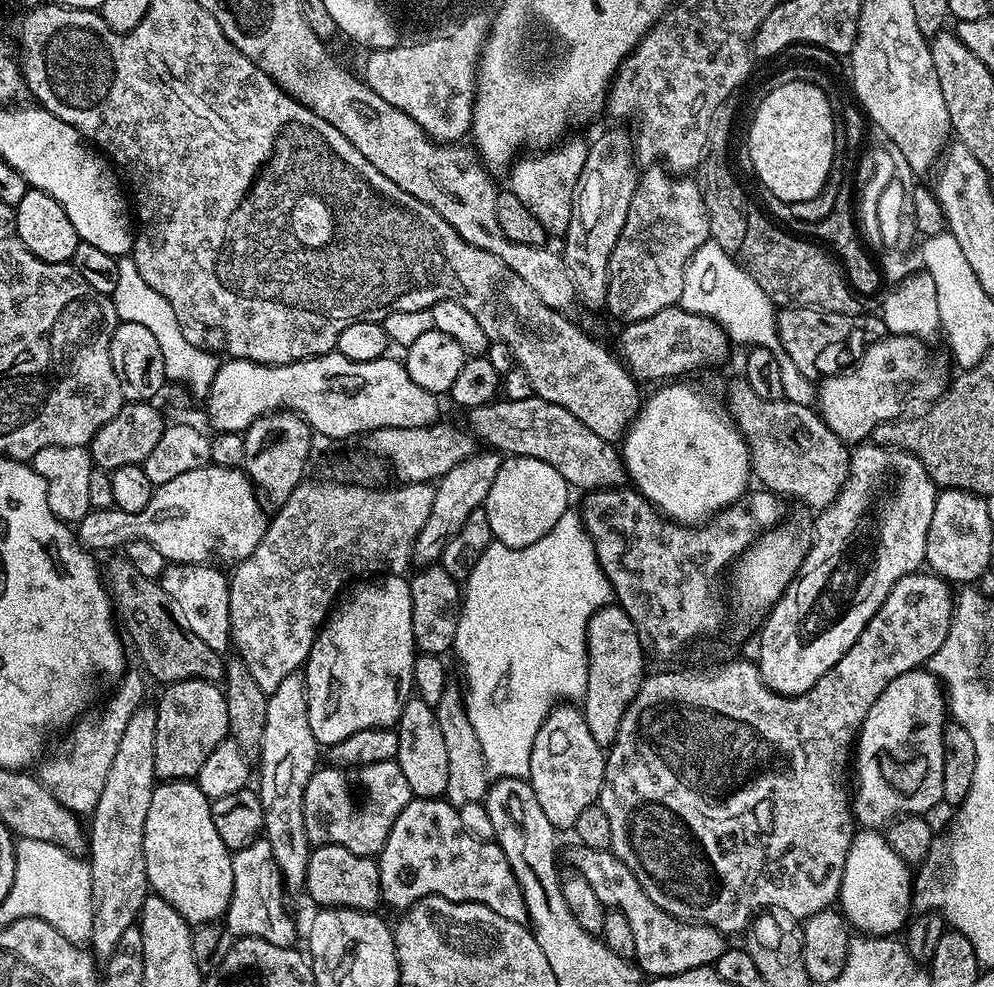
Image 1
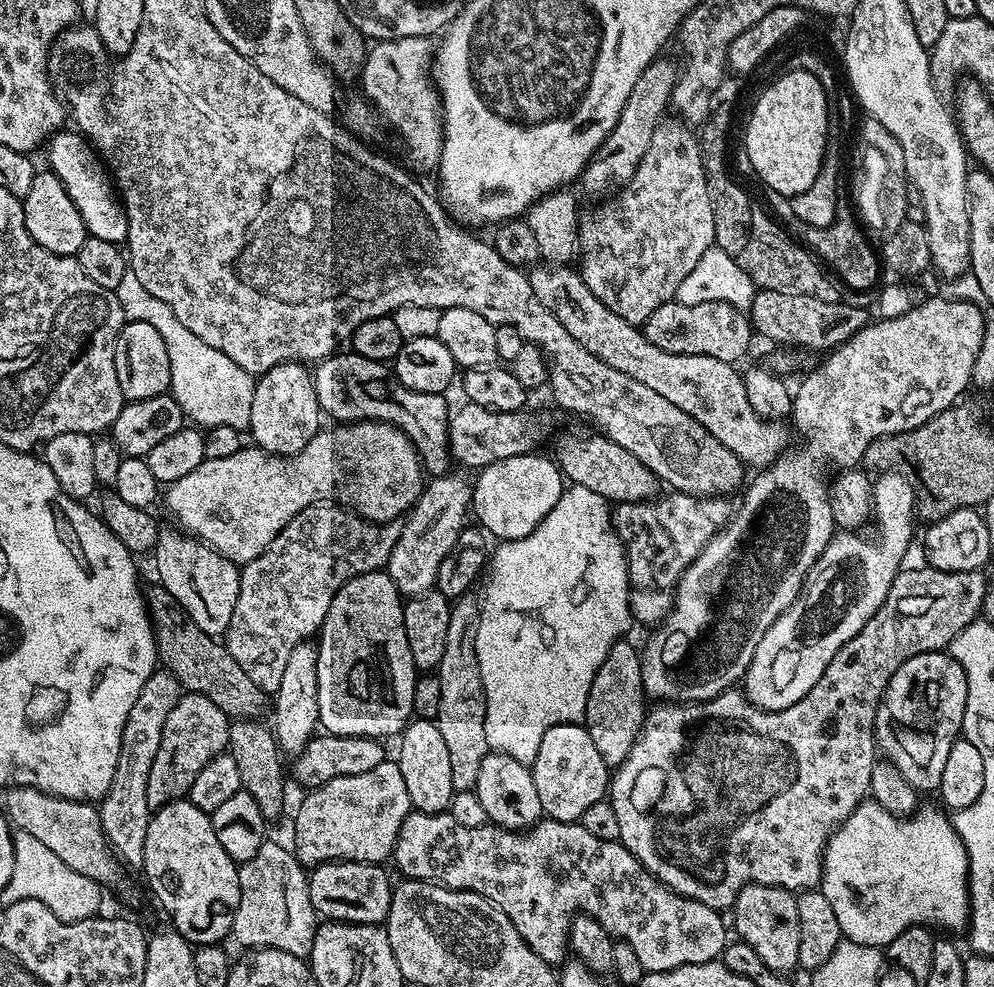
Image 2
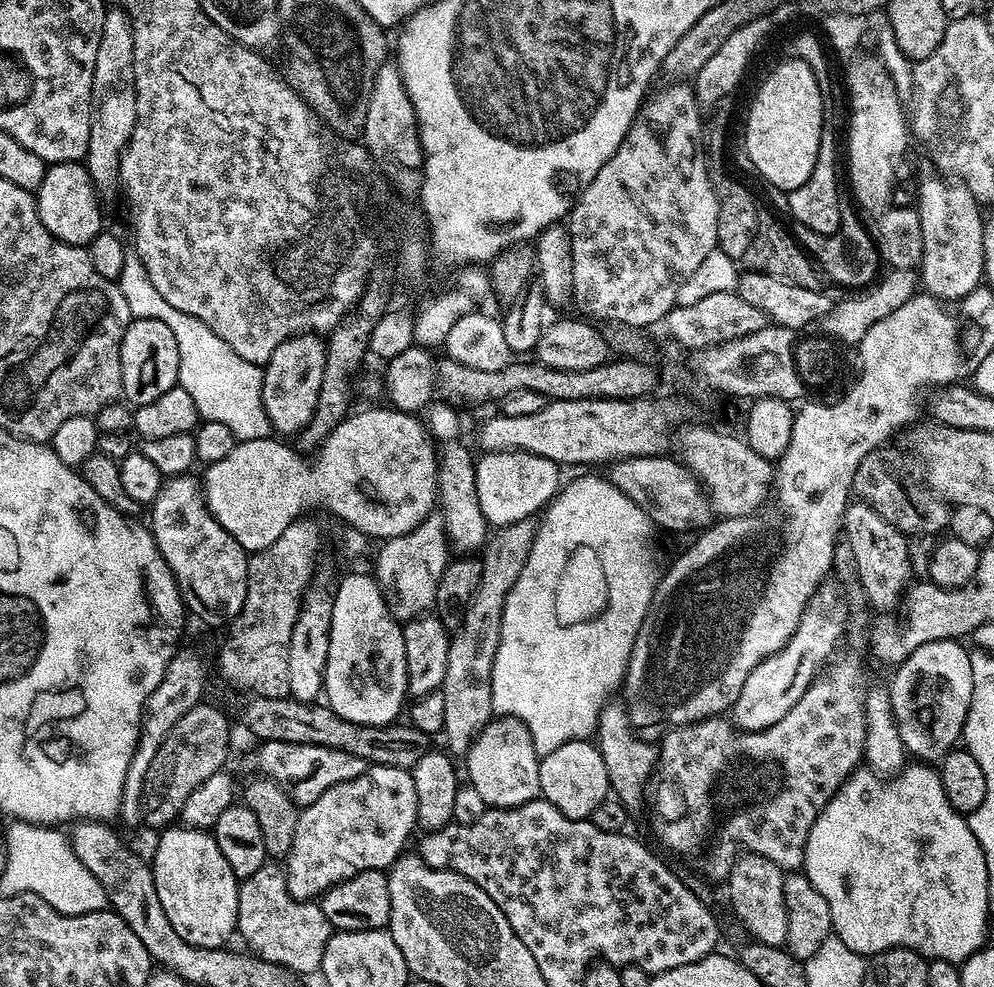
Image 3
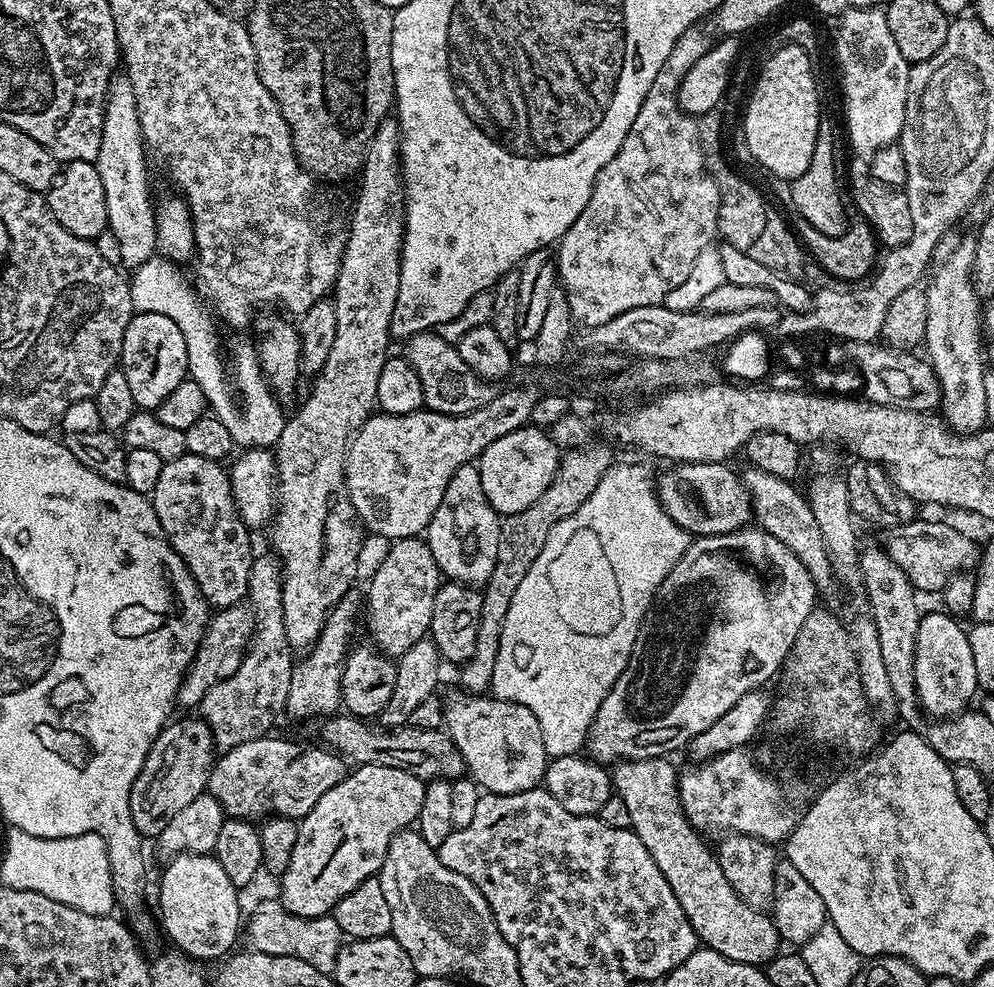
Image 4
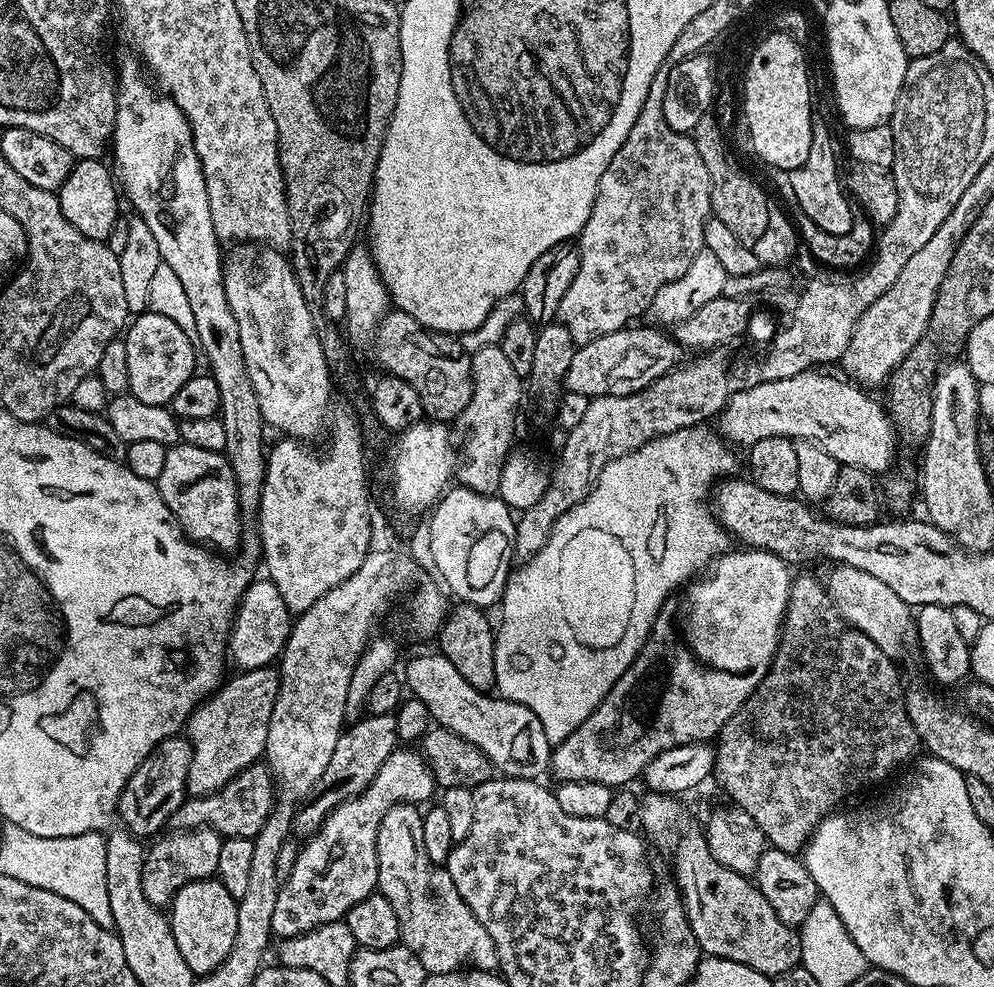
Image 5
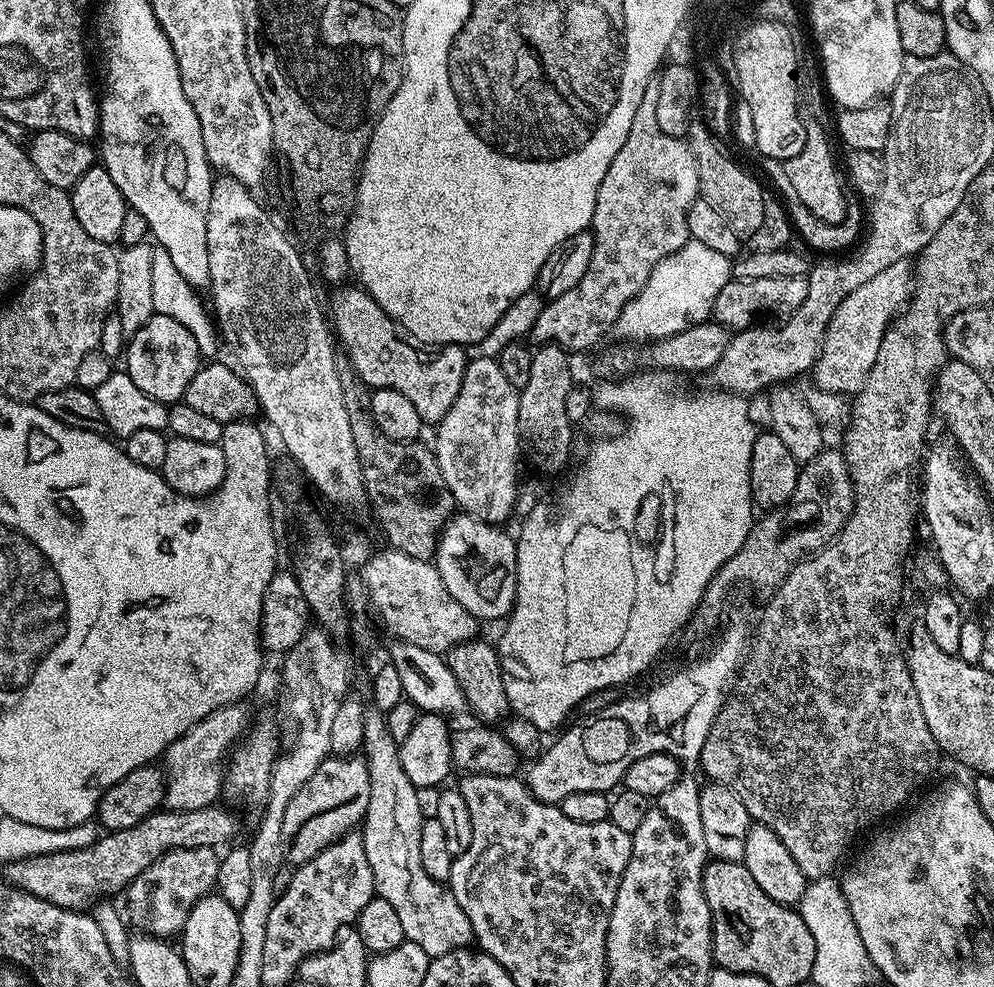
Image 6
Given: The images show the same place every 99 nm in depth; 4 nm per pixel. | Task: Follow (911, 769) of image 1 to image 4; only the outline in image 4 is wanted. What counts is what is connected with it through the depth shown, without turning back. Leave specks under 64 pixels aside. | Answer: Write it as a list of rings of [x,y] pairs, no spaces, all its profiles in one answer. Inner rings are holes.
[[[925,611],[920,618],[918,638],[914,646],[914,686],[916,699],[932,718],[958,716],[969,707],[972,695],[978,692],[974,655],[965,626],[947,611]]]

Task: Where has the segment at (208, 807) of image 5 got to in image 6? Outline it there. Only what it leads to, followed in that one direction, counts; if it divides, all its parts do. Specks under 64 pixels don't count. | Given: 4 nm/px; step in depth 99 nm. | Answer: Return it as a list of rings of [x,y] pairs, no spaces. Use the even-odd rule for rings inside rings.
[[[220,807],[189,812],[153,812],[142,822],[138,822],[138,826],[130,826],[130,830],[101,835],[88,848],[46,853],[44,856],[5,863],[2,868],[3,879],[15,888],[21,888],[22,891],[34,894],[46,902],[54,902],[54,906],[88,910],[101,898],[112,898],[115,892],[123,893],[134,882],[134,878],[138,878],[138,874],[146,870],[146,866],[158,862],[158,858],[162,858],[162,854],[170,850],[220,850],[231,845],[236,836],[236,816]]]

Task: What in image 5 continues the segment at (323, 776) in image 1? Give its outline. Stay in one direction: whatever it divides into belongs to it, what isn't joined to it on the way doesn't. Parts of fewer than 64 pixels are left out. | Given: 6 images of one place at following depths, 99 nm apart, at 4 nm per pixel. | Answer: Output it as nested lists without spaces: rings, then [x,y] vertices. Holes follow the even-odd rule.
[[[397,746],[382,762],[382,770],[374,774],[374,782],[370,782],[367,792],[358,792],[349,800],[344,800],[335,805],[327,813],[320,829],[303,841],[302,847],[294,862],[294,870],[291,871],[287,881],[281,883],[278,903],[274,905],[274,922],[272,931],[277,937],[301,936],[310,930],[314,930],[323,924],[329,924],[335,920],[344,920],[348,911],[362,898],[366,898],[378,888],[378,826],[382,818],[396,804],[423,805],[423,800],[428,800],[438,792],[435,778],[432,776],[431,767],[415,747]]]

